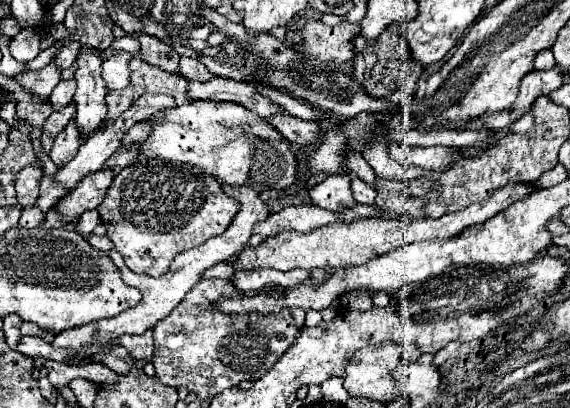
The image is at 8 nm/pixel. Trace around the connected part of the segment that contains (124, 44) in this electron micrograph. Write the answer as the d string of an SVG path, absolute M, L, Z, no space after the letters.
M127 34L127 36L115 40L107 50L102 52L101 58L105 60L105 58L115 50L123 50L123 52L127 52L127 54L131 54L131 56L139 56L139 54L141 54L139 40L137 40L135 36L131 36L131 34Z

